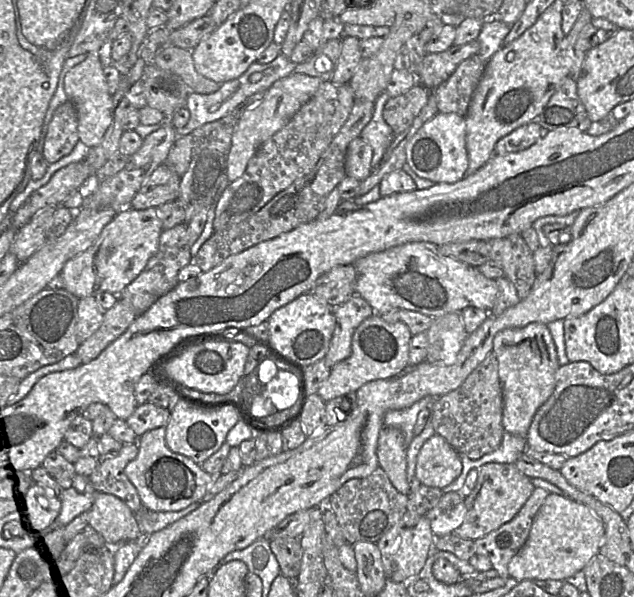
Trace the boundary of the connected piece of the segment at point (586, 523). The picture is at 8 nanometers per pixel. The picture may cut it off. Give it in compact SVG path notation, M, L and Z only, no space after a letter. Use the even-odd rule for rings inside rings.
M548 493L533 520L524 546L508 565L509 578L529 580L561 580L583 570L599 553L604 538L604 525L593 511L566 495Z

